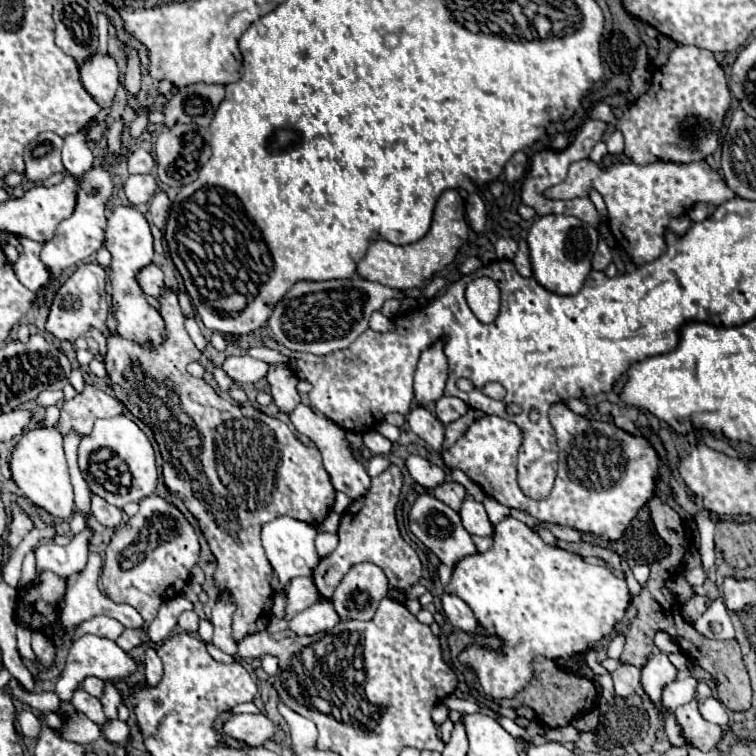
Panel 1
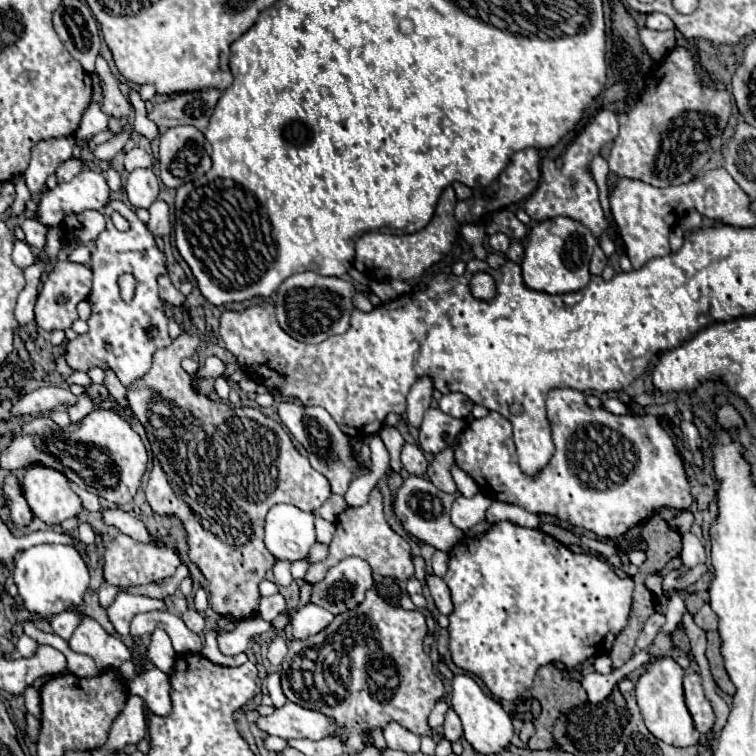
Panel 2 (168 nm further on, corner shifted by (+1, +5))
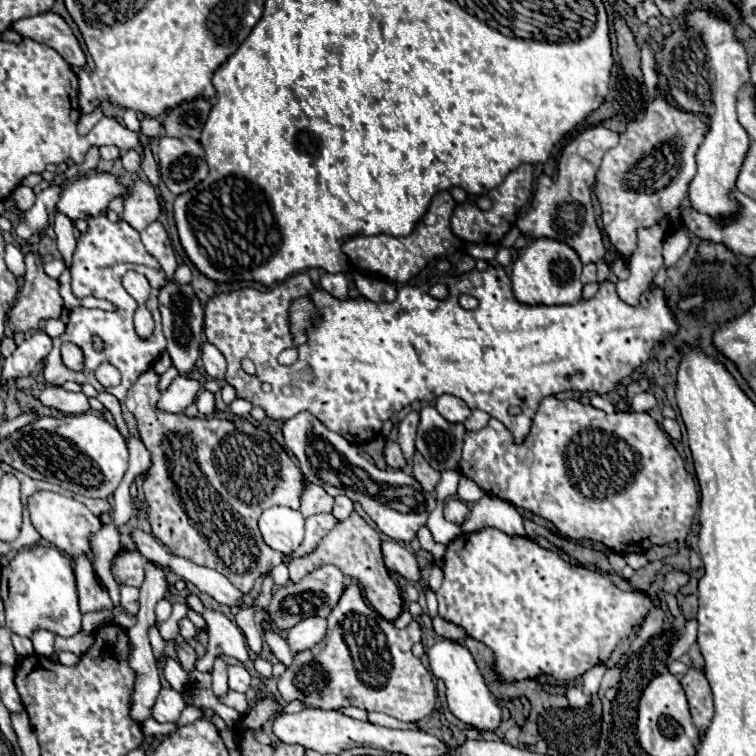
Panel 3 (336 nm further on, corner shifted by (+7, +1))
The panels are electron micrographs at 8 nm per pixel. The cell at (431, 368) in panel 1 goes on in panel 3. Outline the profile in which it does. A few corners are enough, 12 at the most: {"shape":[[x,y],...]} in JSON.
{"shape":[[418,413],[398,425],[398,445],[408,463],[414,455]]}

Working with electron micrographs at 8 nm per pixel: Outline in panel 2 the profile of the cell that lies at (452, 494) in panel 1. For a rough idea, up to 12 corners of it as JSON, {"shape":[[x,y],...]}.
{"shape":[[460,435],[450,447],[434,455],[428,467],[430,479],[440,491],[458,491],[450,475],[454,449]]}

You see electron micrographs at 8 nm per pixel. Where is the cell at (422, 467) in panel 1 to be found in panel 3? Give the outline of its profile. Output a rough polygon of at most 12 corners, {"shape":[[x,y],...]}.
{"shape":[[386,441],[384,459],[392,469],[406,467],[396,441]]}

